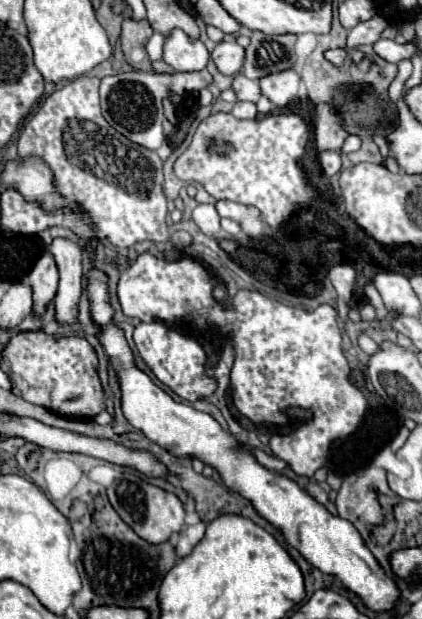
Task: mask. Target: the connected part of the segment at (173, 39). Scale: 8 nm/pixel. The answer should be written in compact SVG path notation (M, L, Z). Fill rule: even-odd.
M174 29L164 43L164 61L180 73L202 71L206 69L210 53L204 43L198 39L190 39L180 29Z

